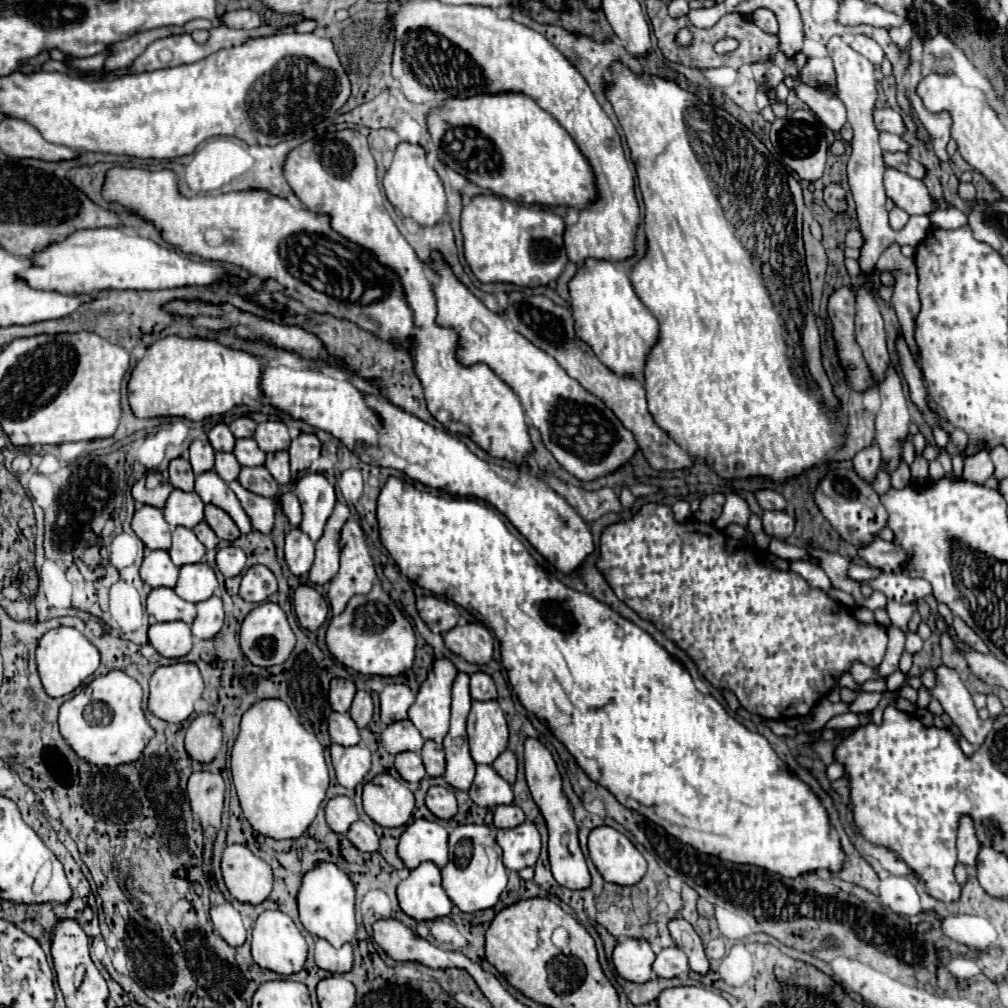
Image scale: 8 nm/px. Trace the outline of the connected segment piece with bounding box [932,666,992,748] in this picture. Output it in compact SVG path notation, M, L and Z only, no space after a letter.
M940 666L936 670L936 678L938 682L936 688L932 690L932 696L942 704L944 712L960 728L962 736L976 748L982 746L988 732L992 730L992 720L978 718L978 710L974 708L972 694L966 690L960 676L952 668Z

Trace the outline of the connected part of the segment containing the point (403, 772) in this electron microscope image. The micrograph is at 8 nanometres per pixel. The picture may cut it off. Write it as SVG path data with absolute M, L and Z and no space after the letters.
M402 752L396 756L396 770L406 782L420 782L426 776L422 758L416 752Z

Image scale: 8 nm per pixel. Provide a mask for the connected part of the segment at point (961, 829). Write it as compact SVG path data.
M962 814L960 816L960 824L958 824L958 842L956 842L958 862L962 862L964 866L974 868L978 848L980 848L980 842L976 838L974 820L968 814Z

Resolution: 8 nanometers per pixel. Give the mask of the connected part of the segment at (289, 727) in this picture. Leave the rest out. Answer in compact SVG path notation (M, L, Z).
M270 698L260 700L254 704L248 712L242 716L240 734L232 746L232 782L236 786L242 812L250 826L260 832L262 836L274 838L274 840L288 840L302 836L310 824L314 822L322 800L326 798L328 790L328 766L324 762L324 750L318 742L318 738L304 730L304 726L292 716L292 712L286 708L282 700Z

